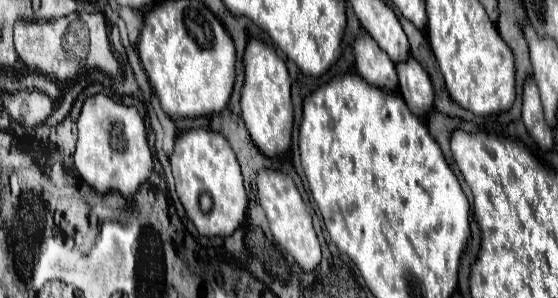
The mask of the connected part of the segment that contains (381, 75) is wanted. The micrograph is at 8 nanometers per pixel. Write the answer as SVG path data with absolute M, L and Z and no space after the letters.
M367 32L355 40L355 66L367 84L375 84L377 88L383 88L383 92L397 90L395 64Z

